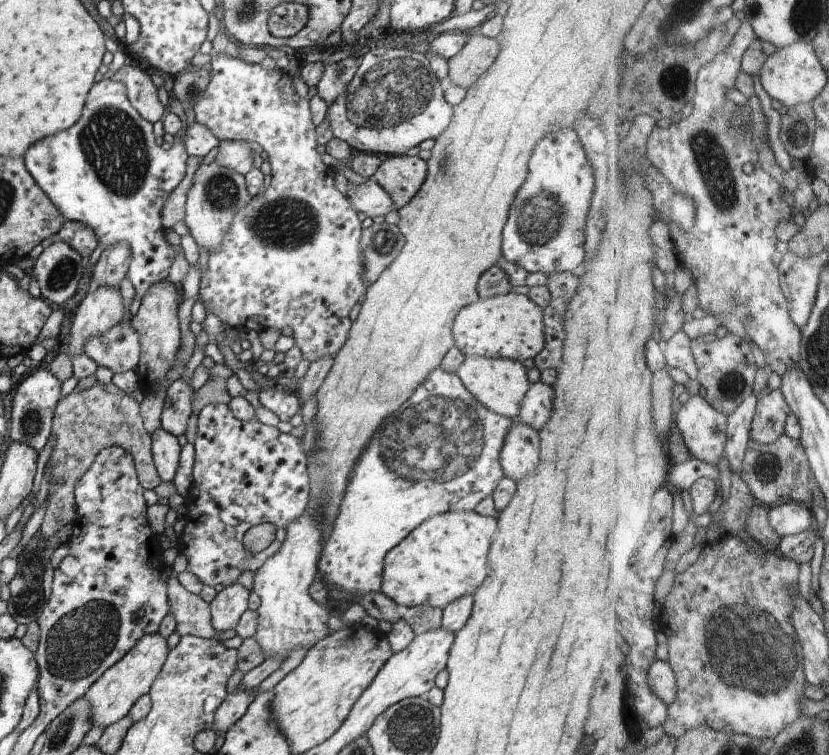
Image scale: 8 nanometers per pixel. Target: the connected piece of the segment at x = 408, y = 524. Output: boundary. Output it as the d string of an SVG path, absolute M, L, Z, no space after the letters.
M442 366L434 368L432 374L428 374L424 381L420 383L412 396L394 412L390 414L388 419L384 420L382 426L378 426L376 430L376 436L372 440L372 444L366 446L366 450L360 454L360 458L356 460L350 476L348 476L348 484L346 484L346 490L344 492L344 498L342 504L338 510L338 516L334 520L334 528L332 528L332 534L326 538L324 542L320 558L318 560L318 574L321 575L322 582L329 588L336 589L343 593L346 600L346 596L355 595L362 596L366 593L374 593L381 590L382 574L384 568L384 560L386 554L396 546L400 544L410 532L417 526L420 526L424 520L436 516L436 514L442 514L448 510L470 510L474 511L474 508L484 500L484 498L491 497L494 494L494 490L498 488L498 482L502 480L505 472L500 466L500 450L502 450L502 444L506 440L506 432L510 430L512 426L511 417L506 417L502 414L496 414L490 410L486 410L470 392L466 390L464 384L459 379L457 372L444 372Z

